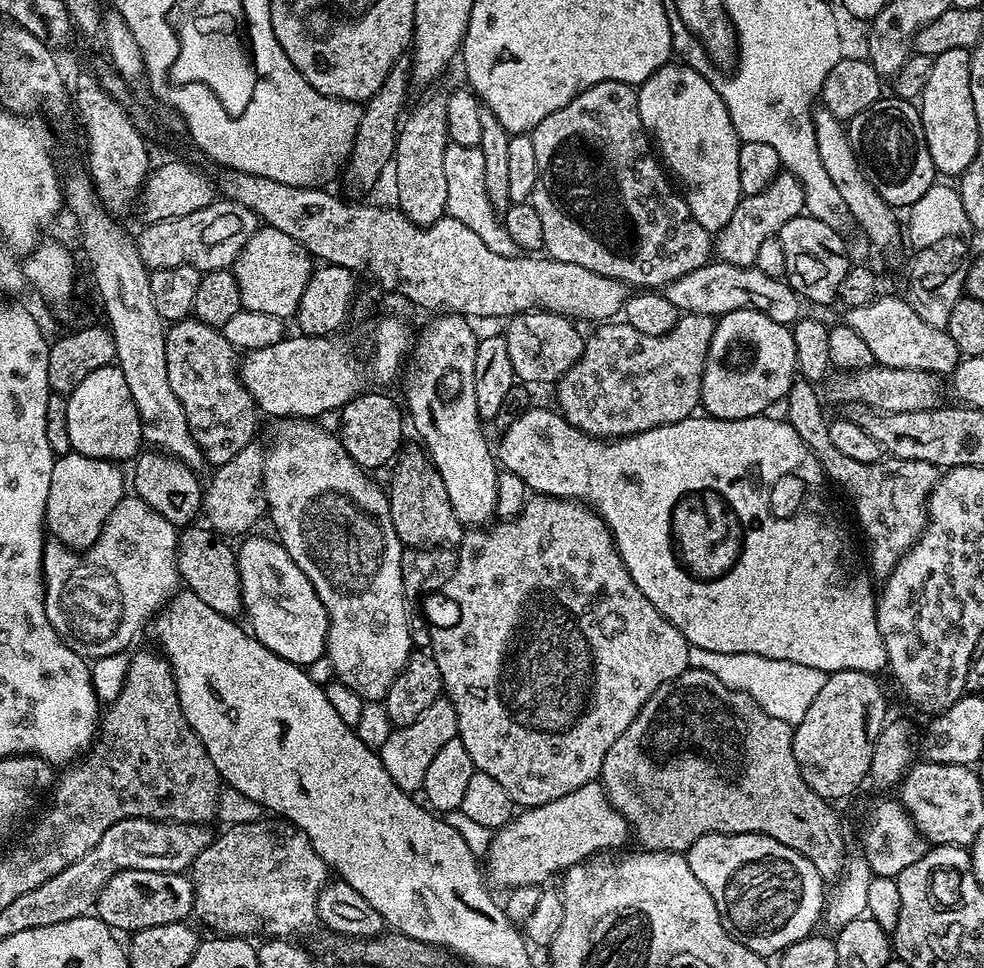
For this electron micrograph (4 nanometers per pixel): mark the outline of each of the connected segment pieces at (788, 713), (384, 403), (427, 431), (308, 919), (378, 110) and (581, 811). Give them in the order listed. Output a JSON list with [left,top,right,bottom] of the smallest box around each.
[[688,647,826,725],[338,391,406,470],[404,314,498,526],[190,822,330,938],[343,55,410,197],[486,782,630,890]]

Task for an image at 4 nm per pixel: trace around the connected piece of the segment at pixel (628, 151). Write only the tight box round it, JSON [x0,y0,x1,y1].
[530,80,714,290]

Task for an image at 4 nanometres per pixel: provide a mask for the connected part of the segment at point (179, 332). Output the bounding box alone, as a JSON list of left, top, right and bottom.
[164,318,258,466]

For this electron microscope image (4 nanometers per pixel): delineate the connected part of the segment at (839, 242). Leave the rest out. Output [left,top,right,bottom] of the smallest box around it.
[779,214,852,308]

